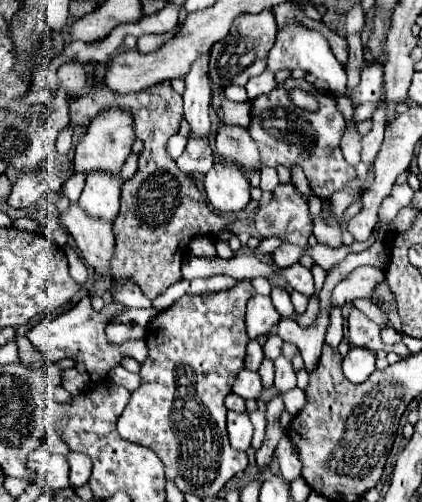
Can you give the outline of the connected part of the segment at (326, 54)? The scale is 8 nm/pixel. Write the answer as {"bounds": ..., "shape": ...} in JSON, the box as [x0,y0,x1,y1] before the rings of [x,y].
{"bounds":[268,21,346,95],"shape":[[[290,21],[290,23],[284,25],[284,29],[278,29],[276,43],[274,43],[274,47],[270,51],[270,57],[268,57],[268,67],[272,71],[278,71],[278,69],[288,69],[288,71],[302,69],[302,71],[312,73],[318,79],[326,81],[334,95],[344,95],[344,91],[346,91],[346,71],[338,63],[338,59],[334,57],[326,37],[322,33],[318,33],[318,31],[306,29],[306,25],[298,25],[298,21]]]}

